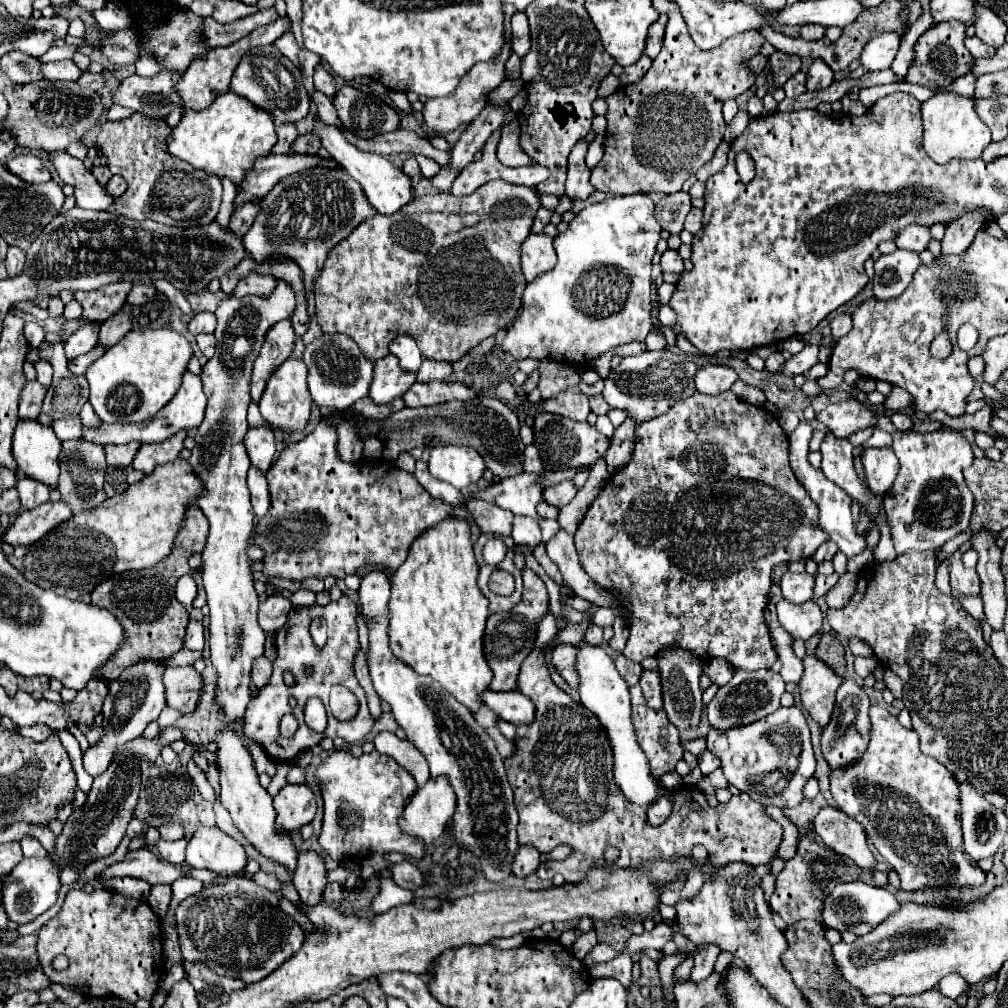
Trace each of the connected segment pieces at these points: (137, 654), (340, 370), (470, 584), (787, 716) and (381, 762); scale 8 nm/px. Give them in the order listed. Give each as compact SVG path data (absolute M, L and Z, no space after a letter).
M192 505L188 509L184 527L180 529L180 535L172 549L172 555L168 559L160 561L152 569L112 575L110 579L100 583L90 593L90 599L92 599L90 603L96 607L102 607L102 609L108 609L120 621L120 625L124 627L124 635L126 635L126 643L120 645L112 653L112 657L108 657L108 661L104 663L104 667L100 667L100 671L94 673L96 679L114 681L130 665L136 665L136 663L148 661L148 659L166 659L182 649L184 631L188 625L188 611L184 609L182 603L178 603L178 599L174 595L174 587L176 587L178 577L188 573L198 583L198 599L194 601L194 607L202 607L206 603L206 593L204 593L204 587L200 581L200 573L196 573L188 565L190 555L200 553L206 545L206 539L208 539L208 519L196 505Z
M322 333L310 345L306 345L302 359L308 367L308 389L312 401L318 407L334 407L338 411L346 411L352 403L368 395L374 373L374 361L364 357L362 349L348 335Z
M446 519L432 529L424 531L412 545L406 561L398 567L392 577L392 597L388 601L388 637L390 651L402 663L410 665L416 673L428 673L434 677L452 697L456 697L462 705L466 705L472 713L476 713L484 701L480 695L488 691L492 681L492 669L484 659L484 629L488 611L488 599L476 585L478 565L472 553L470 527L466 521Z
M780 707L772 715L760 719L748 727L734 727L734 729L726 729L726 731L710 727L706 739L708 739L708 749L720 757L726 779L738 791L752 795L752 799L756 799L758 803L778 805L782 809L796 807L804 799L802 787L814 775L816 757L814 757L812 743L810 743L810 729L808 729L806 719L798 707Z
M332 751L330 757L326 757L318 765L316 779L320 783L322 799L324 799L324 823L318 835L318 843L328 857L332 857L334 861L344 861L344 859L368 855L368 853L384 855L384 853L396 851L396 853L404 853L406 857L423 858L424 845L418 839L404 835L398 827L400 811L404 809L404 803L410 799L410 795L418 789L418 785L414 777L406 769L402 769L392 757L382 755L378 751L362 753L360 757L354 757L350 751Z

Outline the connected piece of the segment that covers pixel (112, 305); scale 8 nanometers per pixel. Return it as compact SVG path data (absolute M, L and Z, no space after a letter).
M110 283L108 287L100 287L96 291L76 293L76 301L84 309L84 319L88 321L102 321L112 317L120 305L126 303L126 295L130 291L130 283Z

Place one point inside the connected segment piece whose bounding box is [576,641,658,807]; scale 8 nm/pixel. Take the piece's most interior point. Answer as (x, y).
(602, 690)

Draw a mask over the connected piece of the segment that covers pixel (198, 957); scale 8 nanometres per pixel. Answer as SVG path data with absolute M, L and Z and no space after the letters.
M218 877L176 909L184 961L202 961L218 975L256 983L300 951L304 929L278 907L278 897L244 877Z

